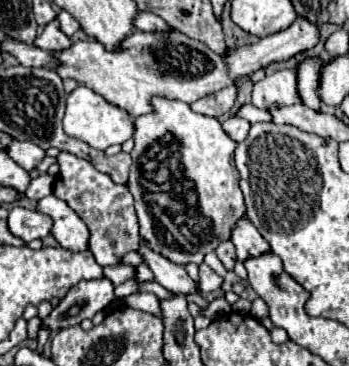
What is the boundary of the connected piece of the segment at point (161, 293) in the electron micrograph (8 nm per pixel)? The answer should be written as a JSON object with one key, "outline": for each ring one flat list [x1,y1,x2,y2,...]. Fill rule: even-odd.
{"outline":[[151,280,151,282,137,282,137,286,139,286,139,292,153,292,159,298,167,298,169,296,169,292,155,280]]}

